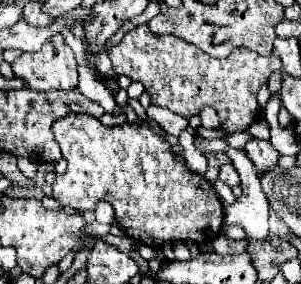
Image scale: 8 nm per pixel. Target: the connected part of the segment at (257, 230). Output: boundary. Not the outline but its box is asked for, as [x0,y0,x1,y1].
[207,140,269,240]

